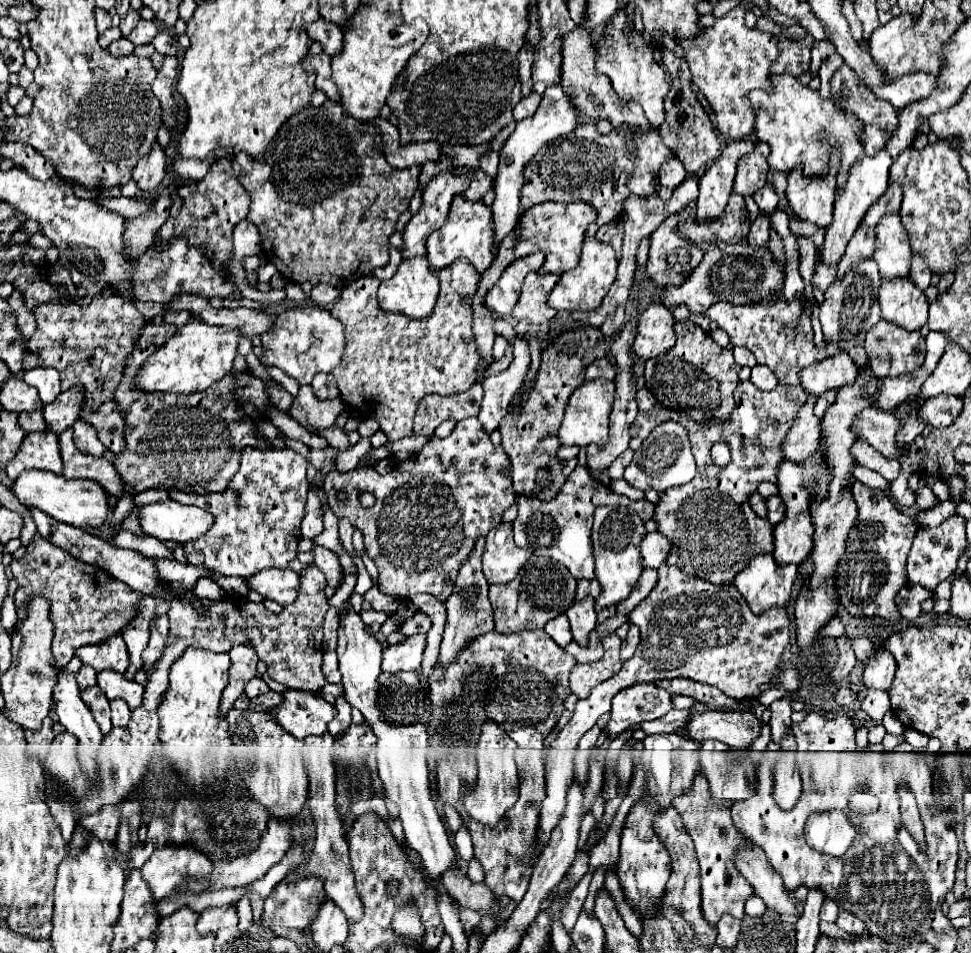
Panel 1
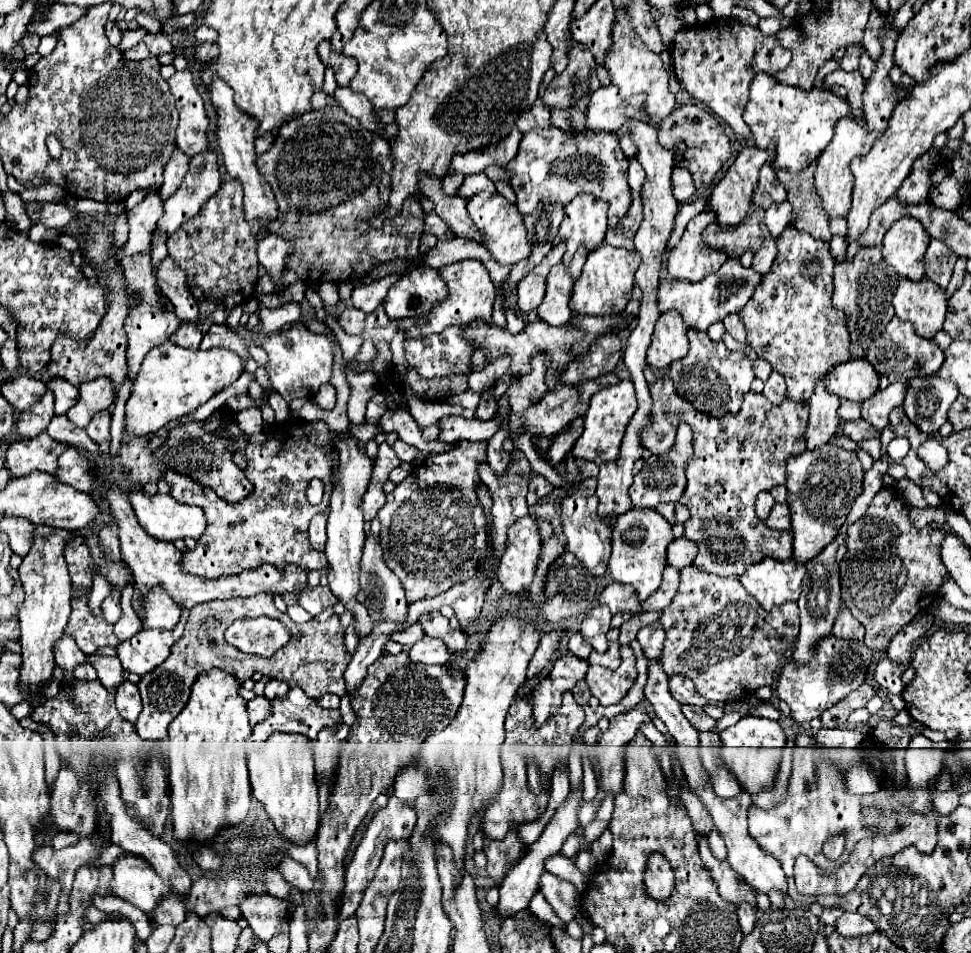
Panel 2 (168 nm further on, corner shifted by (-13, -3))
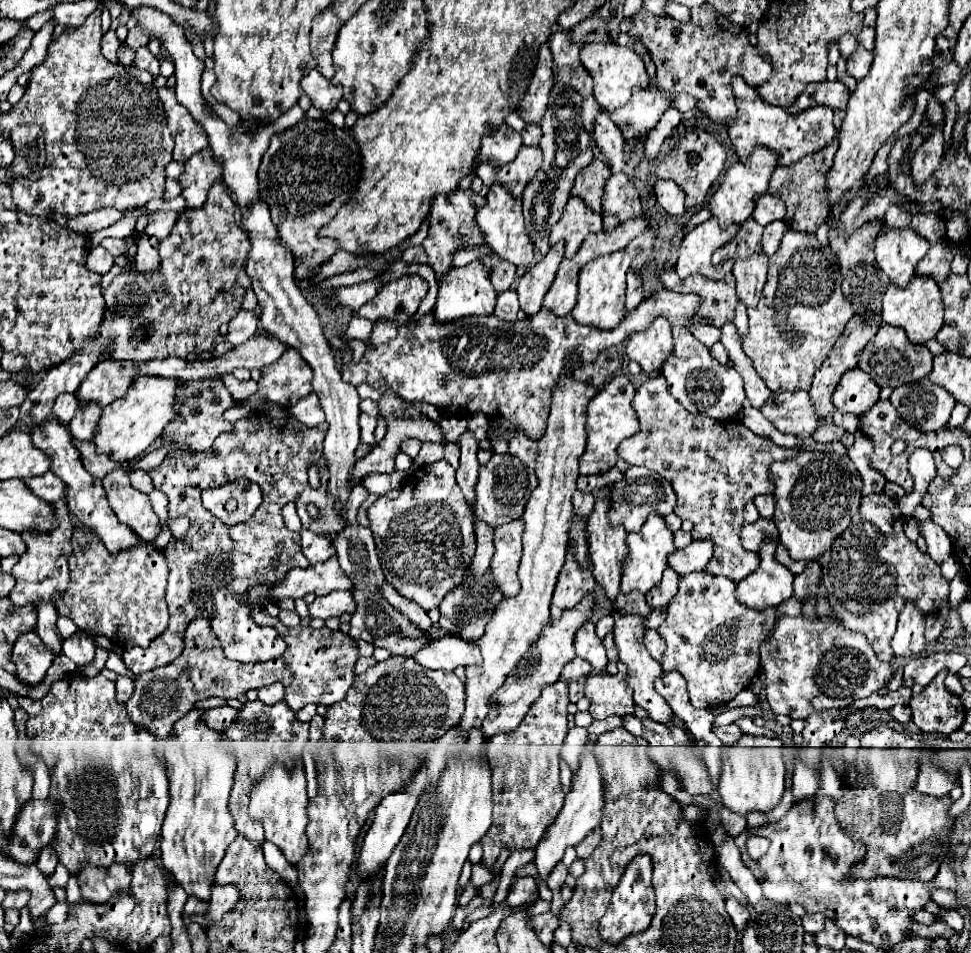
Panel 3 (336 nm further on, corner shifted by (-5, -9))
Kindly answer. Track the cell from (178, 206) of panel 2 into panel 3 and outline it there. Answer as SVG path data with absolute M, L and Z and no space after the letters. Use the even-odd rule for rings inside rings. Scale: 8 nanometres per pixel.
M210 148L194 154L186 162L186 170L180 176L182 196L188 202L188 208L200 208L208 196L210 186L222 176L220 164L216 162Z

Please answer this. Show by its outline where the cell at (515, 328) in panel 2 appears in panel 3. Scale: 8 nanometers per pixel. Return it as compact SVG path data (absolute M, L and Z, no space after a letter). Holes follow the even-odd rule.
M506 290L502 294L498 294L498 304L494 314L502 320L514 322L516 320L516 312L518 312L518 296L514 290Z

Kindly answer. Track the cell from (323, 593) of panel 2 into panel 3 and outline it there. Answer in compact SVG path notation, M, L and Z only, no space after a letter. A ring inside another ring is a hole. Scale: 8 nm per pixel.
M332 592L328 596L318 596L316 602L310 604L310 616L322 620L342 616L344 612L352 614L352 610L356 610L356 602L350 592Z

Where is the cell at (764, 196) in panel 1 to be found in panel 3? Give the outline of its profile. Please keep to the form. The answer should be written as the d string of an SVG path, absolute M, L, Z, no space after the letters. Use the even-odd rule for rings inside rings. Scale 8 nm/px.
M772 222L768 228L764 228L764 234L762 234L762 250L768 256L772 256L778 250L780 238L784 236L784 230L786 230L784 222Z

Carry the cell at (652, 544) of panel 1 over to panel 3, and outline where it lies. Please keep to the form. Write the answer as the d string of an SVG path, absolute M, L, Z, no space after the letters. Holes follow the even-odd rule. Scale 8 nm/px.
M704 538L704 540L694 540L690 546L686 546L684 550L676 550L668 556L668 566L678 572L680 576L696 572L696 570L704 570L706 564L712 558L712 548L714 542L712 538Z

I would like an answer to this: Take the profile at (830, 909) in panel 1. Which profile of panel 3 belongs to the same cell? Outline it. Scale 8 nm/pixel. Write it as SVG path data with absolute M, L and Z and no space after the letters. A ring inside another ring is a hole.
M804 914L802 916L802 926L810 934L818 934L824 928L824 916L822 914Z

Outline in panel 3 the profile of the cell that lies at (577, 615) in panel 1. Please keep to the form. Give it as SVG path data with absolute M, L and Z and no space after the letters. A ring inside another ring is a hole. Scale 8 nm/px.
M586 622L578 630L576 640L574 640L574 646L576 646L576 656L580 656L586 662L590 662L596 672L604 672L606 670L606 664L608 664L606 650L604 650L602 640L596 636L592 622Z

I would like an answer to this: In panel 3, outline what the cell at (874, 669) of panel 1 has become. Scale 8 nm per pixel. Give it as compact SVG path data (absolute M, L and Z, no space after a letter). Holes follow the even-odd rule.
M908 602L904 610L900 612L898 620L898 630L892 638L892 650L896 658L910 658L910 656L920 656L926 648L924 640L924 614Z

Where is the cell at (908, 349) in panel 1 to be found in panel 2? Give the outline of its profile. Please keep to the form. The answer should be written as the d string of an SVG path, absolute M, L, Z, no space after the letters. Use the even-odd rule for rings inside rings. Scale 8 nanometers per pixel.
M896 316L888 322L884 334L872 344L868 352L868 362L876 368L878 374L884 374L890 382L908 382L916 376L930 376L936 374L944 362L944 352L938 348L934 340L926 340L916 336L912 324L898 320Z

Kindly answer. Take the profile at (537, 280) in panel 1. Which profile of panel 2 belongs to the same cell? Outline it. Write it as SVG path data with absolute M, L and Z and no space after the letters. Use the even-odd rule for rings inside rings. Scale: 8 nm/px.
M580 248L576 252L576 256L572 258L570 266L562 266L556 264L546 280L546 296L542 300L542 304L536 308L536 314L540 316L540 320L544 320L550 326L564 326L570 322L572 312L568 308L568 300L572 294L572 286L576 282L576 278L582 274L582 266L586 262L588 252L584 248Z

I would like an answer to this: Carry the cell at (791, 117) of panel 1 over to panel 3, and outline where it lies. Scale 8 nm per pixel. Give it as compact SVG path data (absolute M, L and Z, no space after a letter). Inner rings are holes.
M740 76L732 78L732 92L736 98L738 114L736 118L726 122L726 132L742 162L752 154L754 146L766 146L776 152L782 166L790 166L804 158L806 154L824 148L836 136L836 128L832 124L832 110L826 106L816 106L798 116L790 116L784 108L764 104L764 100L756 94L756 88L748 86Z

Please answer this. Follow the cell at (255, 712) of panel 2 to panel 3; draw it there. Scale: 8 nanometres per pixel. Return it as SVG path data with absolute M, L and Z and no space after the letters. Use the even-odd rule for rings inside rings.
M218 706L218 708L210 708L202 714L202 722L212 728L212 730L224 730L226 726L230 726L238 716L238 710L230 708L230 706Z

